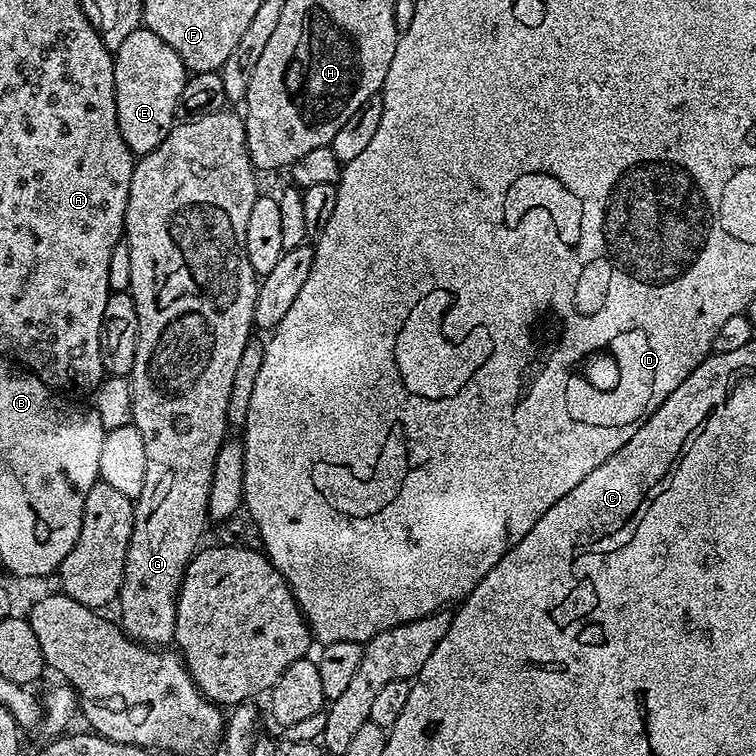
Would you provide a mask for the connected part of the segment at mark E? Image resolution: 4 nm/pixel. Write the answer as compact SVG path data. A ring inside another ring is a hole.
M136 28L120 49L114 53L114 94L116 95L116 117L118 130L126 146L137 157L162 146L166 134L177 123L176 112L180 108L182 86L186 69L182 58L148 28Z

